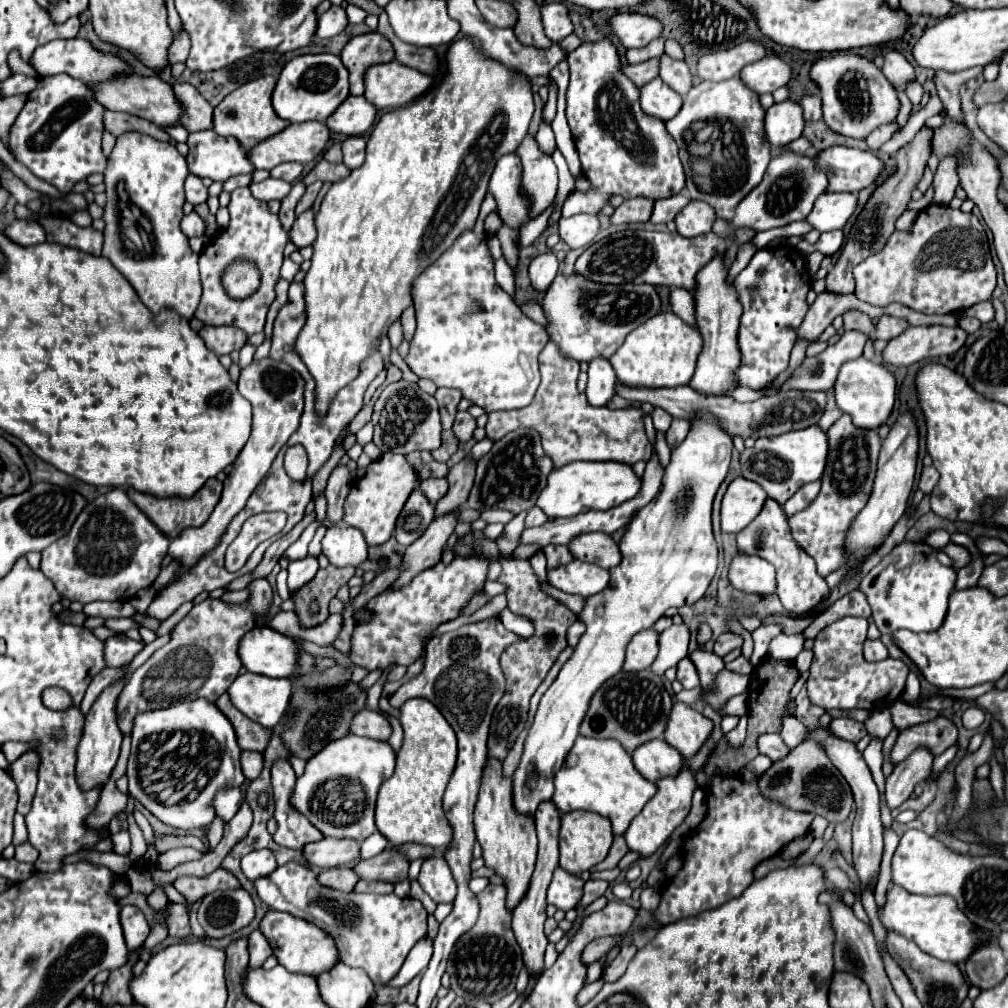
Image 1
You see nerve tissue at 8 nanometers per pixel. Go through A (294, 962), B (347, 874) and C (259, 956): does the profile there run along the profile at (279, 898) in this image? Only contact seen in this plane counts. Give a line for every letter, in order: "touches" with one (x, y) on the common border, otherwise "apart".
A: touches (314, 925)
B: touches (331, 887)
C: apart

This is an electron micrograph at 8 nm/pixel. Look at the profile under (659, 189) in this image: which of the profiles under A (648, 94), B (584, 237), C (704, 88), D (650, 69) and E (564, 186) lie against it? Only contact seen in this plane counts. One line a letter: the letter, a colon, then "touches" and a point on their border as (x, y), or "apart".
A: touches (647, 113)
B: touches (579, 213)
C: touches (677, 154)
D: touches (629, 78)
E: touches (564, 202)

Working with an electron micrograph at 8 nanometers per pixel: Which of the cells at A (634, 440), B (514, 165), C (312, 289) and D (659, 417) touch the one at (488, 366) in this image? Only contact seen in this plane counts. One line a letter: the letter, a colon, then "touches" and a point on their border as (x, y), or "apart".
A: touches (536, 388)
B: touches (494, 198)
C: touches (445, 249)
D: apart

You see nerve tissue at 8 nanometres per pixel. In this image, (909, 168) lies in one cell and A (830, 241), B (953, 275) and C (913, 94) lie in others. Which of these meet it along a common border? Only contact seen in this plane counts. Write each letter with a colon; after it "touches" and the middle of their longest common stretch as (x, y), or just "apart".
A: touches (843, 243)
B: touches (867, 258)
C: apart

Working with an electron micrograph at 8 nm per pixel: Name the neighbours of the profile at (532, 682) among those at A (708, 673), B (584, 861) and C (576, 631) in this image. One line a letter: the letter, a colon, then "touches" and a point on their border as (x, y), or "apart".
A: apart
B: apart
C: touches (567, 630)

